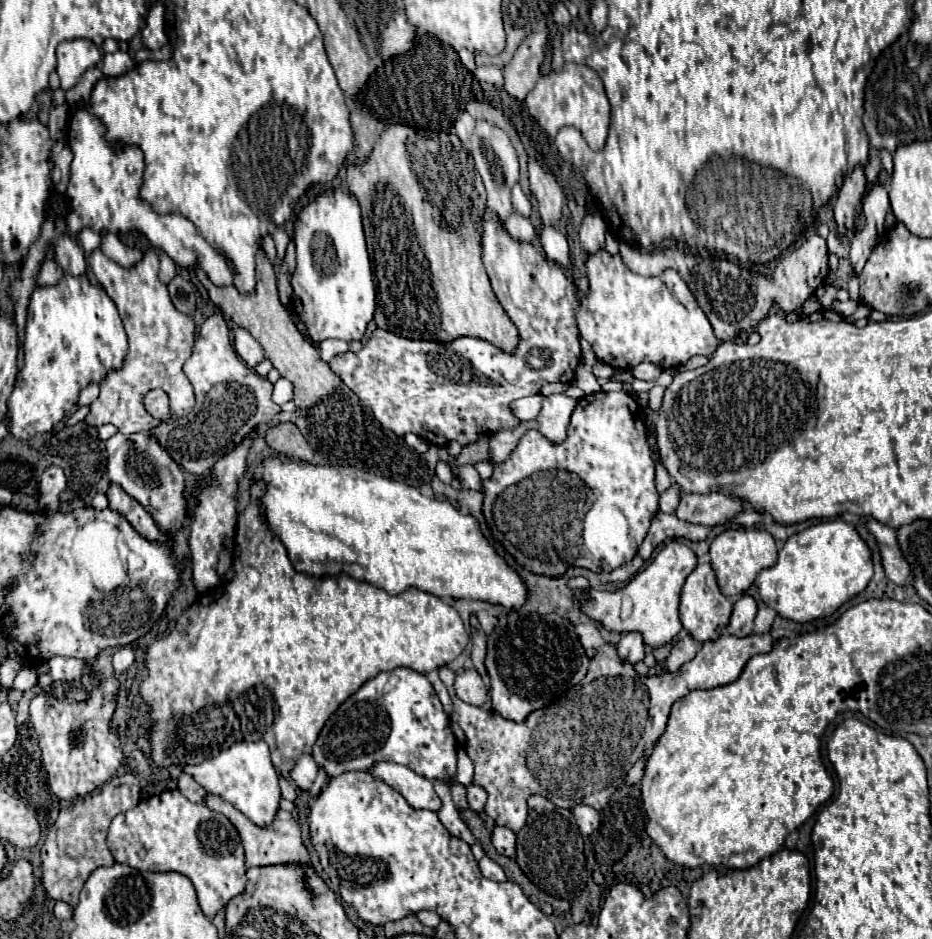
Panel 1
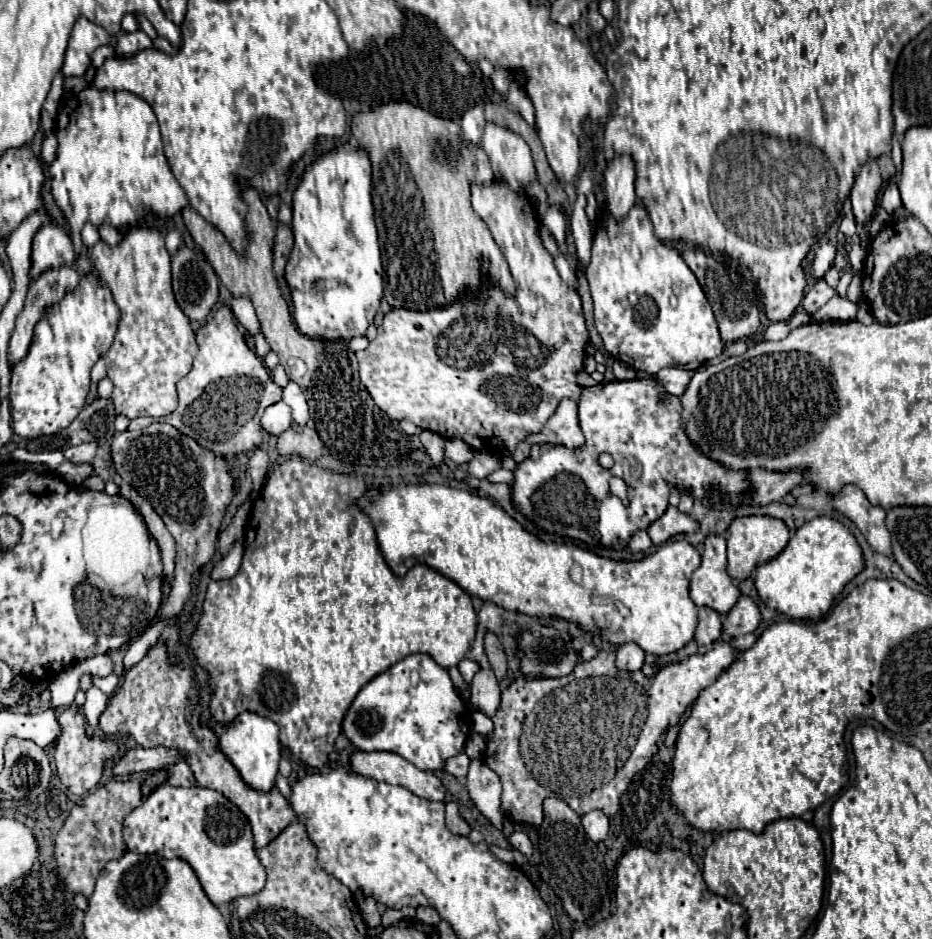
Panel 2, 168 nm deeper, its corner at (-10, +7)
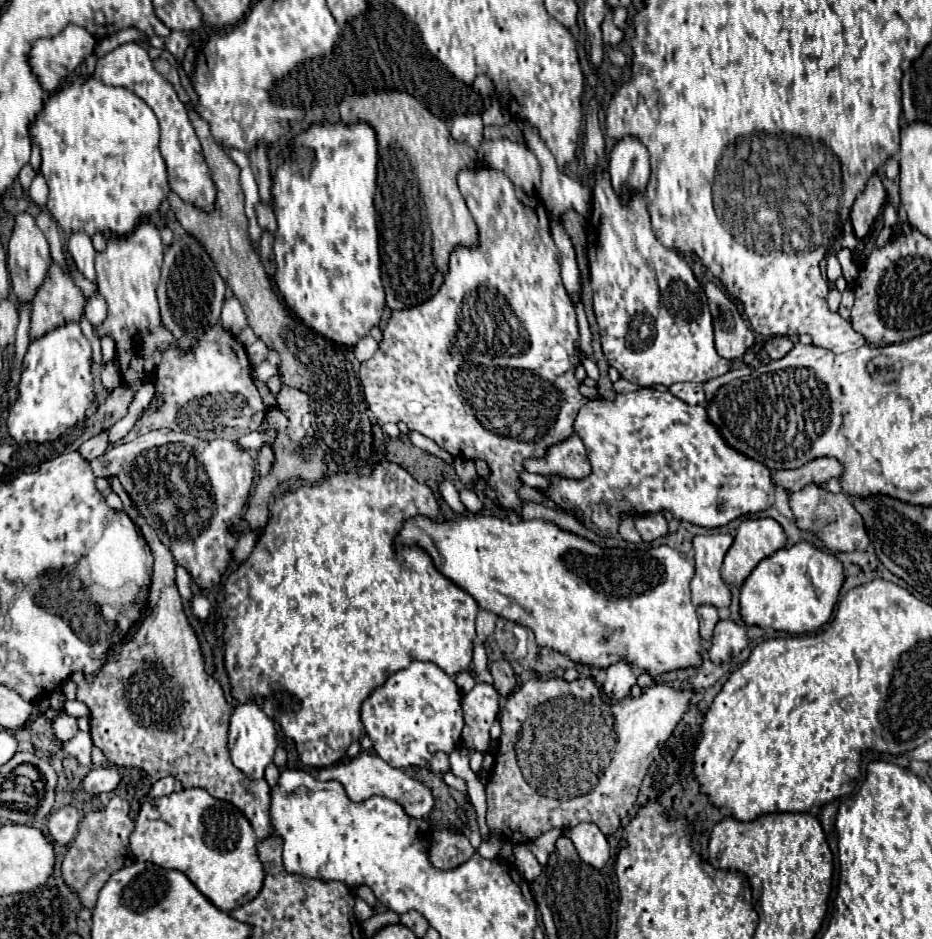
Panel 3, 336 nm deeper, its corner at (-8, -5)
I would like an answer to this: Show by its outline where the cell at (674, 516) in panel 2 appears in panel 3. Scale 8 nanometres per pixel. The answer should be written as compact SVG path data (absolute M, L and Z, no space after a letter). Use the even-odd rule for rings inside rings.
M660 512L652 516L634 516L634 524L644 542L652 542L656 538L668 536L668 522Z

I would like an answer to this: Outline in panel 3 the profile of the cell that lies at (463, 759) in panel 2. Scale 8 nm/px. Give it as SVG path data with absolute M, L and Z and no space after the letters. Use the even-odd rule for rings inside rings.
M436 752L432 762L430 762L430 770L434 774L444 774L444 772L450 772L450 762L448 762L448 756L444 752Z

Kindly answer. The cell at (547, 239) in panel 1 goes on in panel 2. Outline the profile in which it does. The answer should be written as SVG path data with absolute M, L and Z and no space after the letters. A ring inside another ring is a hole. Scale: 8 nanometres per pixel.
M642 202L622 220L616 220L606 208L602 210L586 276L594 300L596 328L606 352L616 360L634 370L656 374L666 366L696 370L722 354L724 344L702 286L680 252L654 236L654 226Z

